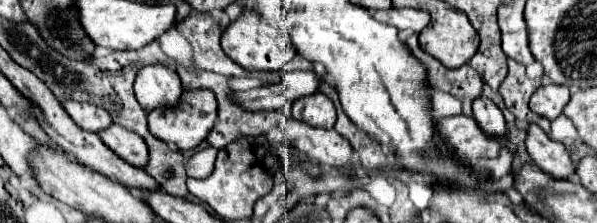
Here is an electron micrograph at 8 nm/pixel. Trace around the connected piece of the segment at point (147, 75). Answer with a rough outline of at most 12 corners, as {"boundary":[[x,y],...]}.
{"boundary":[[161,65],[137,73],[145,111],[169,109],[183,93],[179,75]]}

